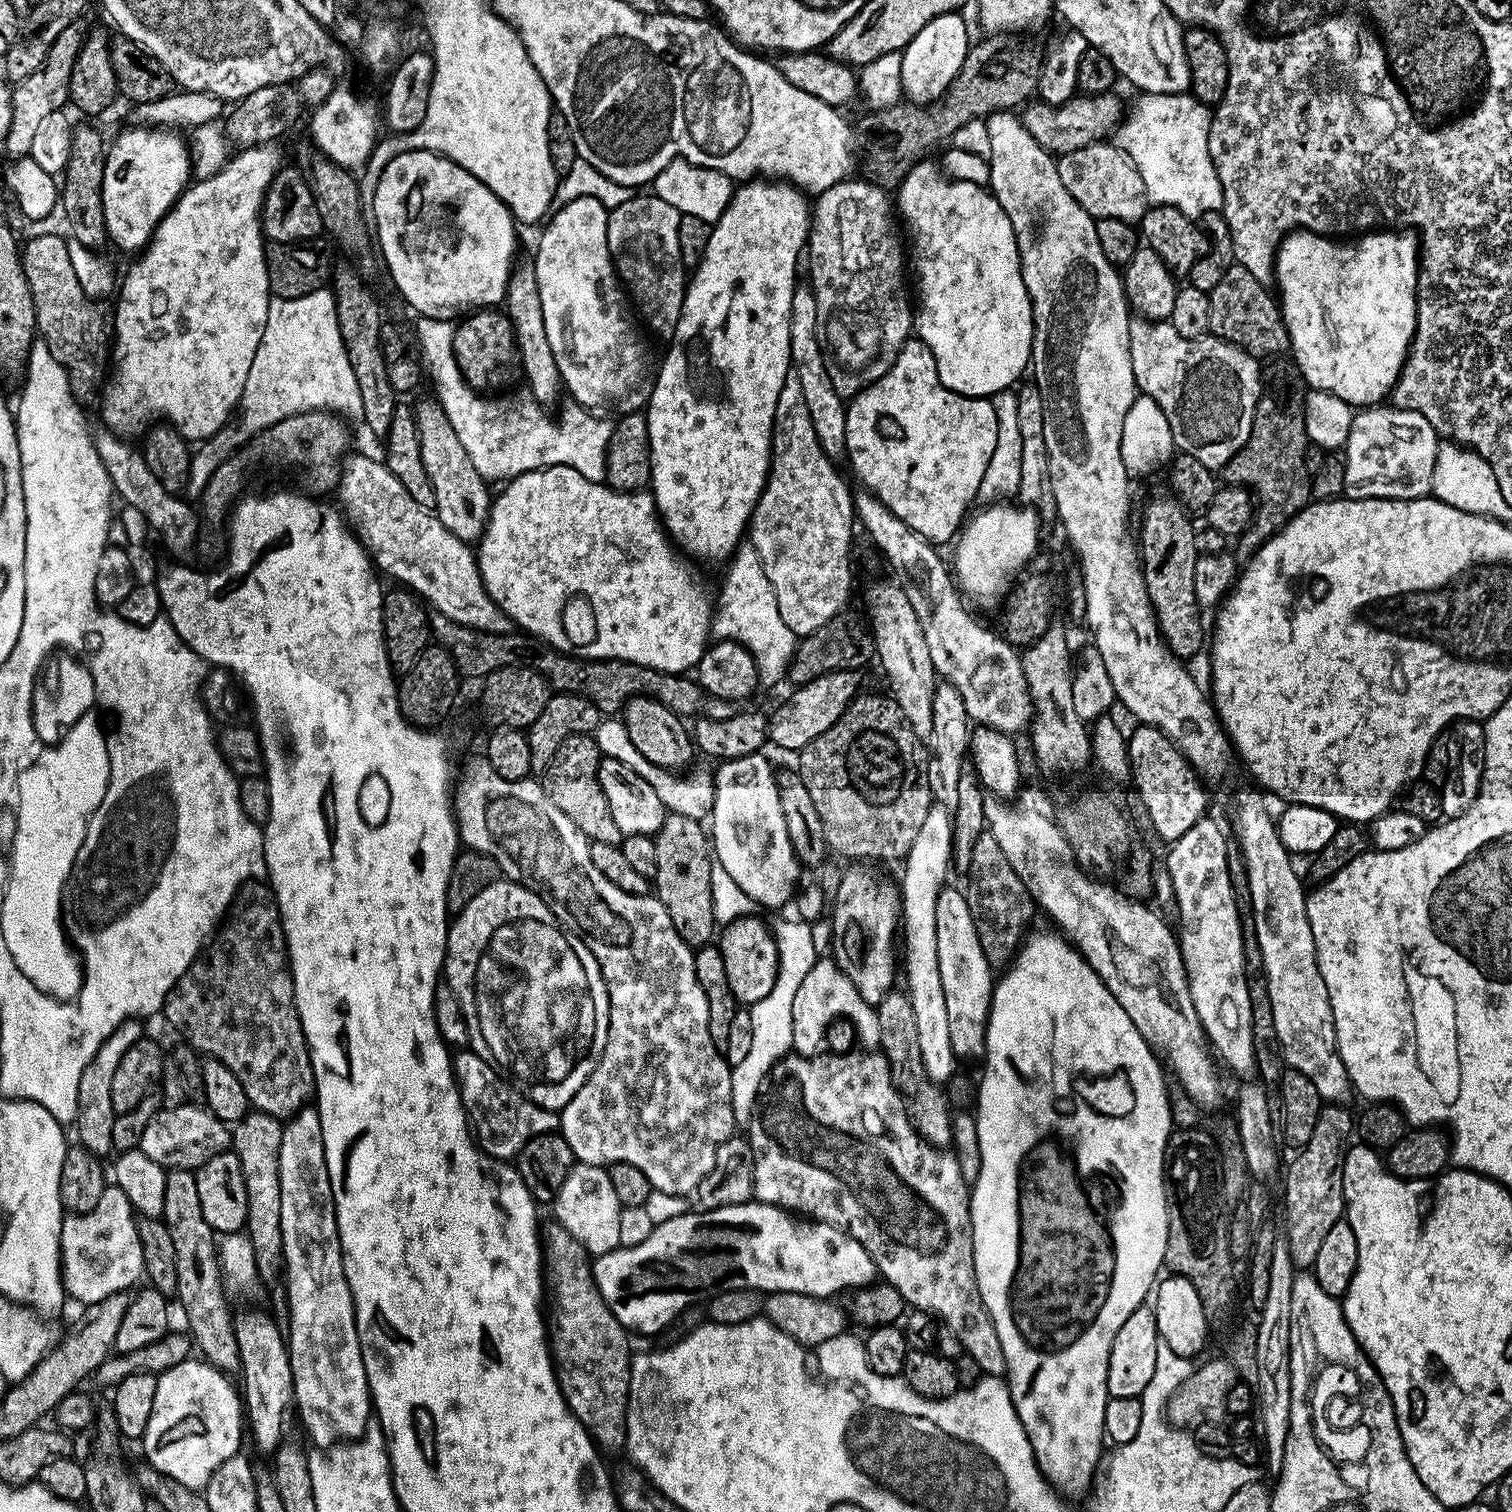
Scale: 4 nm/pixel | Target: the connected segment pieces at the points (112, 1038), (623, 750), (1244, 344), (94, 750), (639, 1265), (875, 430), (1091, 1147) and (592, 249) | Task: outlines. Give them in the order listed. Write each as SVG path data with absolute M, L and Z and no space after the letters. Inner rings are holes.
M133 1018L122 1022L98 1046L94 1058L86 1062L86 1070L82 1070L82 1078L78 1078L78 1114L74 1121L79 1147L90 1150L96 1156L107 1158L113 1155L112 1139L114 1138L114 1118L117 1113L114 1110L114 1102L110 1102L110 1089L114 1082L114 1073L122 1062L126 1050L130 1050L132 1044L137 1044L145 1035L144 1028L139 1019Z
M620 718L601 719L594 735L596 745L604 756L618 758L618 762L626 762L626 766L630 766L630 770L642 774L642 778L646 778L646 782L650 782L650 786L654 786L654 791L658 794L658 798L662 798L668 812L677 812L686 818L694 818L699 821L703 821L711 813L716 793L716 778L711 767L709 769L693 767L687 774L677 774L667 768L654 766L654 762L646 762L646 758L642 758L642 754L638 754L634 742L630 742L630 738L626 734L626 726L623 719Z
M1237 263L1231 264L1222 274L1218 286L1208 293L1210 302L1209 333L1217 340L1225 340L1243 352L1257 358L1280 358L1289 351L1288 331L1284 325L1284 316L1273 293L1250 270ZM1272 295L1272 296L1271 296Z
M91 710L78 718L55 744L45 747L45 752L18 776L24 800L20 803L20 836L14 836L16 865L10 873L4 901L4 934L8 936L12 956L20 960L20 968L24 968L37 985L48 988L48 992L56 992L56 996L72 996L72 992L76 991L76 960L68 956L68 948L64 948L64 940L60 940L60 928L56 928L56 896L60 896L60 880L67 882L64 872L68 872L68 864L74 864L90 818L94 810L98 810L110 778L106 732L103 727L100 729L95 714Z
M759 1202L689 1210L678 1218L655 1225L646 1242L629 1248L621 1246L592 1260L596 1289L618 1322L622 1322L629 1333L641 1332L644 1336L652 1337L662 1331L679 1312L686 1310L686 1306L711 1297L717 1290L754 1288L764 1294L797 1292L832 1298L837 1295L835 1292L843 1293L873 1283L877 1276L876 1264L870 1254L848 1233L832 1224L805 1222L774 1204Z
M910 338L901 346L900 353L896 355L896 361L890 366L890 370L886 374L882 374L882 378L875 380L869 388L864 388L858 395L851 397L844 417L846 418L846 446L848 447L846 460L847 463L852 463L853 474L864 483L861 485L872 495L878 497L895 516L902 518L902 522L906 522L910 531L916 532L937 546L943 546L948 539L951 541L961 531L962 525L969 515L968 507L971 506L972 499L975 501L980 495L986 466L990 466L990 454L994 454L994 445L998 442L998 418L994 414L991 399L963 396L950 391L946 386L942 386L938 378L934 354L930 354L930 350L919 338Z
M1036 932L1032 937L1029 935L1019 945L1018 955L1007 965L1008 973L1001 980L999 977L995 981L992 1004L989 1006L988 1028L985 1030L982 1057L984 1077L978 1080L974 1105L981 1168L976 1183L970 1188L968 1209L972 1223L972 1253L978 1290L984 1309L994 1322L1002 1354L1006 1354L1006 1383L1012 1395L1014 1410L1030 1438L1040 1473L1057 1493L1068 1497L1080 1496L1084 1491L1085 1495L1093 1487L1096 1473L1102 1464L1100 1451L1106 1445L1104 1419L1110 1399L1110 1346L1118 1330L1122 1330L1122 1322L1126 1322L1126 1318L1130 1318L1130 1314L1134 1314L1134 1310L1147 1301L1144 1300L1147 1296L1149 1299L1165 1267L1168 1203L1164 1193L1164 1177L1168 1137L1172 1135L1174 1125L1170 1091L1164 1085L1165 1069L1158 1056L1152 1053L1153 1045L1147 1044L1142 1034L1138 1034L1134 1022L1130 1022L1130 1014L1118 1006L1118 998L1106 990L1098 974L1084 961L1083 956L1063 935L1052 932Z
M599 195L573 196L570 203L559 205L551 213L550 219L543 225L543 228L545 227L544 233L540 236L540 245L537 246L536 257L534 257L536 277L538 278L538 294L542 294L542 318L546 322L546 338L550 342L550 350L554 350L554 362L558 362L558 374L560 375L563 387L566 389L567 395L569 392L572 395L569 397L575 403L579 404L581 408L587 408L589 410L604 410L600 408L606 407L607 404L625 404L623 406L625 409L640 410L645 407L650 395L649 385L647 383L644 385L644 379L648 376L648 360L644 357L644 344L640 341L639 334L636 333L637 321L634 319L634 316L634 321L632 321L632 316L628 313L629 305L626 303L625 289L622 287L616 270L612 266L612 255L608 249L608 239L606 238L608 214L609 209Z

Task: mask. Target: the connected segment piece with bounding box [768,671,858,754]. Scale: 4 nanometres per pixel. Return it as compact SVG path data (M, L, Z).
M855 671L851 672L828 672L822 678L812 680L808 684L799 685L795 689L796 693L777 710L771 713L768 722L768 738L774 745L785 748L792 754L799 753L800 749L806 747L818 734L822 734L838 722L838 718L843 714L848 705L856 699L858 689L856 689Z

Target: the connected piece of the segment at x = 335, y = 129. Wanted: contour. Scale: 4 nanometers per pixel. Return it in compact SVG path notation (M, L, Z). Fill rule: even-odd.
M340 86L333 87L332 93L330 94L330 98L326 98L326 102L322 102L321 104L315 105L314 111L316 112L312 116L312 140L314 143L317 144L315 146L321 153L323 153L325 156L327 156L330 160L333 161L339 167L340 169L347 169L347 170L355 170L359 169L361 166L368 163L368 156L372 153L372 147L375 146L377 139L378 139L378 133L376 133L376 120L378 124L378 116L376 113L376 116L374 113L372 113L372 108L368 104L364 104L364 100L360 96L355 96L354 93L351 92L348 88L340 88Z

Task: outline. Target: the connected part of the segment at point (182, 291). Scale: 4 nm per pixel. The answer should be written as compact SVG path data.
M276 146L246 148L237 151L218 174L205 180L189 183L181 196L176 199L171 210L160 220L160 225L152 232L152 239L135 257L137 260L129 266L124 280L122 276L122 283L118 288L120 301L116 306L114 304L114 343L111 345L110 351L112 361L110 371L107 373L102 391L98 396L100 416L104 419L103 427L107 431L125 438L133 438L132 436L136 435L139 437L145 431L146 426L151 425L157 418L163 418L185 440L207 442L217 432L224 431L226 425L233 419L244 393L246 374L250 374L250 362L254 362L254 350L258 350L258 342L262 342L262 330L266 330L266 310L270 293L266 274L266 258L264 257L266 237L260 226L260 208L264 205L264 195L268 193L268 187L281 167L280 152Z

